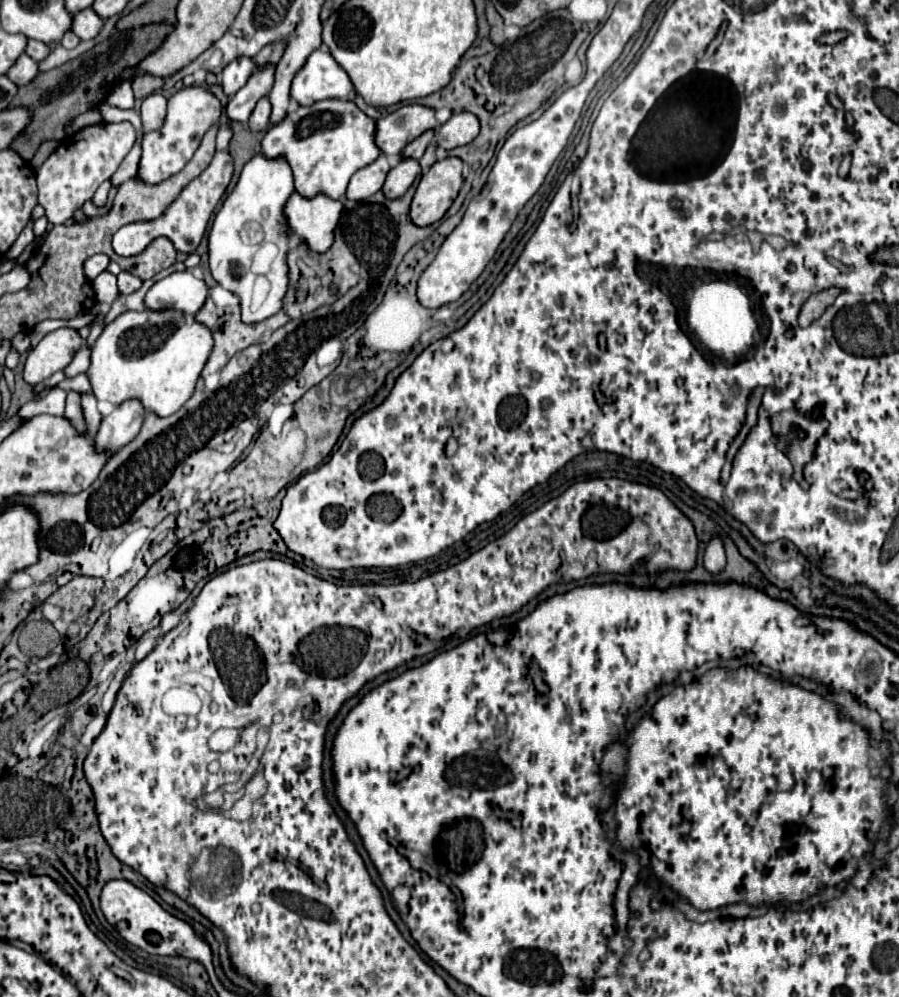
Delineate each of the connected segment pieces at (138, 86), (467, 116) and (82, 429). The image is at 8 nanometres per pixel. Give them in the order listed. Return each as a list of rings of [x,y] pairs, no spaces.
[[[137,75],[133,79],[133,91],[135,91],[135,97],[147,97],[155,91],[159,91],[163,87],[163,79],[161,77],[155,77],[155,75]]]
[[[453,113],[447,123],[437,129],[437,145],[443,149],[455,149],[471,143],[479,135],[479,119],[473,113]]]
[[[75,391],[67,394],[64,416],[72,423],[79,433],[86,433],[86,425],[82,415],[81,396]]]

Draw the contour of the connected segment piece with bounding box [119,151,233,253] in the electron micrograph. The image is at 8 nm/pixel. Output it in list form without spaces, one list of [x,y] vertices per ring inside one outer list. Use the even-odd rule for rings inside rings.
[[[219,151],[219,153],[215,153],[209,167],[203,169],[203,173],[199,177],[195,177],[179,193],[179,197],[165,209],[163,215],[159,215],[153,221],[127,225],[119,233],[163,233],[167,239],[175,241],[177,251],[193,253],[197,249],[197,245],[201,243],[201,239],[205,235],[205,229],[207,229],[207,223],[211,219],[211,213],[217,207],[217,203],[221,201],[227,185],[231,183],[231,177],[233,177],[233,159],[231,159],[231,155],[227,151]]]

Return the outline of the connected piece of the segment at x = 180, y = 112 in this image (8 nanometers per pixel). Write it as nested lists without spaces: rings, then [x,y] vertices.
[[[193,85],[177,91],[167,101],[167,117],[161,129],[145,133],[143,137],[143,157],[139,163],[139,177],[147,183],[161,183],[163,179],[169,179],[171,173],[179,173],[197,151],[201,137],[207,133],[207,129],[219,121],[219,115],[221,115],[221,103],[207,87]]]

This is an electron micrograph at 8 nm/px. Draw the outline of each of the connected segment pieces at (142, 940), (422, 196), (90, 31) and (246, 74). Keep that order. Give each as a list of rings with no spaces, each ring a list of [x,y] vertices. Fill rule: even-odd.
[[[125,879],[119,881],[109,881],[105,883],[105,887],[101,889],[101,911],[105,915],[105,919],[117,929],[117,933],[129,941],[131,945],[153,953],[153,955],[181,955],[193,961],[199,961],[201,965],[207,967],[207,973],[211,977],[211,981],[215,979],[213,973],[213,963],[211,963],[211,949],[209,945],[195,935],[193,927],[187,925],[185,921],[169,915],[153,897],[149,897],[145,891],[137,889],[135,885],[131,885]]]
[[[445,157],[441,161],[435,161],[429,167],[429,171],[423,173],[419,187],[415,191],[413,203],[411,203],[411,219],[413,219],[415,225],[425,227],[425,225],[439,221],[445,215],[445,211],[451,207],[451,203],[455,201],[455,197],[461,189],[461,183],[463,183],[461,171],[463,171],[463,161],[459,157]]]
[[[83,9],[79,13],[73,15],[73,23],[71,23],[71,31],[81,39],[81,41],[89,41],[93,39],[103,27],[103,19],[99,19],[99,15],[95,15],[95,11],[91,9]]]
[[[239,57],[235,61],[231,61],[223,73],[221,73],[221,87],[225,91],[227,97],[235,95],[235,91],[239,91],[247,79],[251,77],[251,73],[255,71],[255,61],[247,59],[247,57]]]

